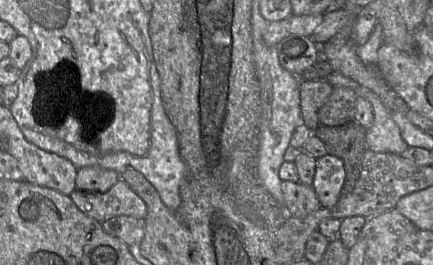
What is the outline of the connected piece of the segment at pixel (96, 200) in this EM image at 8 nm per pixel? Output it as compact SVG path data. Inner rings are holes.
M122 179L104 193L74 190L70 198L80 211L100 223L124 215L145 219L145 202Z

